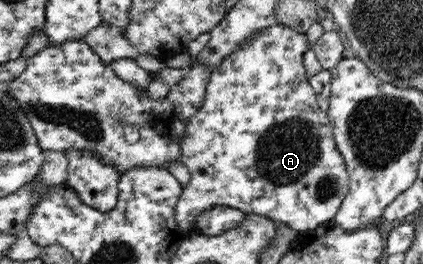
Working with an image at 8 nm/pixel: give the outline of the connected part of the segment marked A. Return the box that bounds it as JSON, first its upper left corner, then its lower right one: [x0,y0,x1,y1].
[175,29,349,232]

